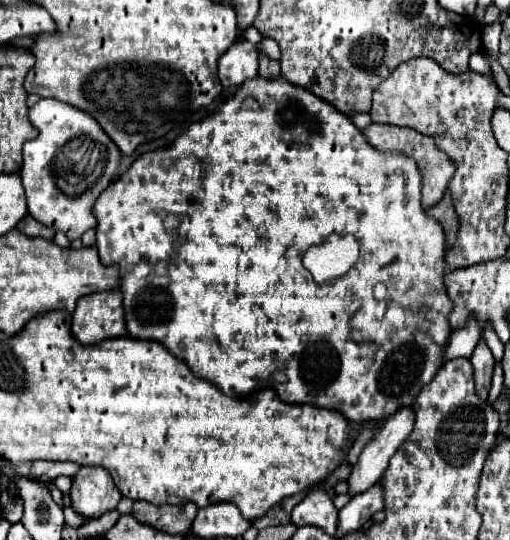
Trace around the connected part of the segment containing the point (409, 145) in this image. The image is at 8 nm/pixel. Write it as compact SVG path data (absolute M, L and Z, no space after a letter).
M378 123L364 129L364 135L368 137L368 143L378 151L400 151L400 153L416 159L416 163L424 175L424 181L422 181L422 205L424 205L424 209L430 209L432 205L436 205L442 199L444 191L448 189L448 181L454 175L456 165L446 157L446 153L436 149L432 137L426 137L414 129L406 129L406 127L398 129L394 125L378 125Z

